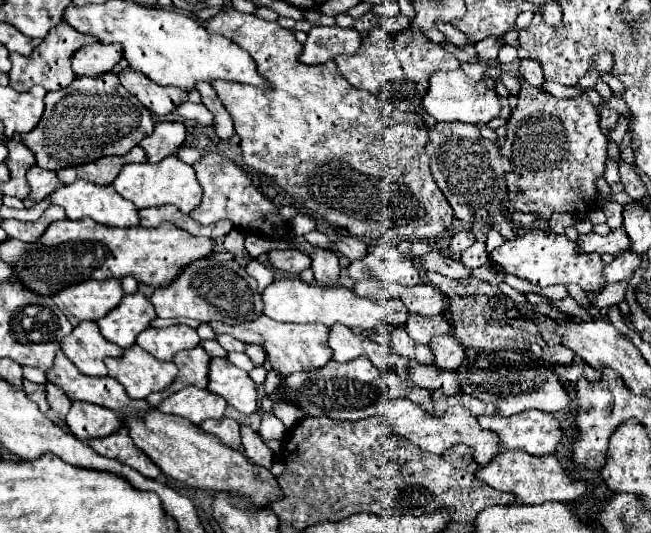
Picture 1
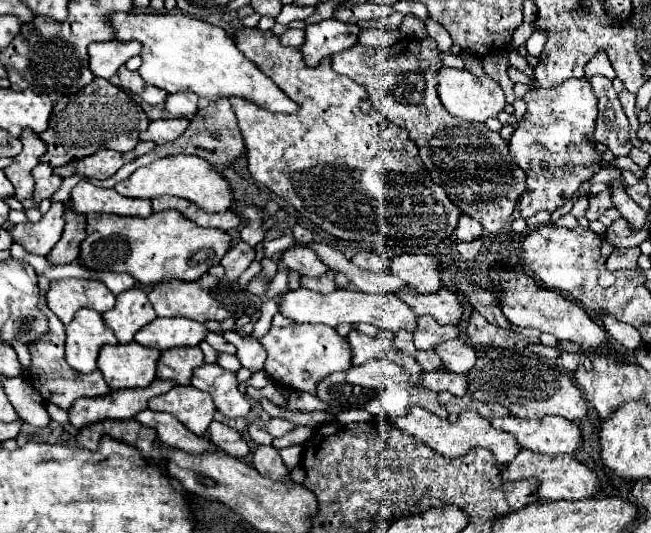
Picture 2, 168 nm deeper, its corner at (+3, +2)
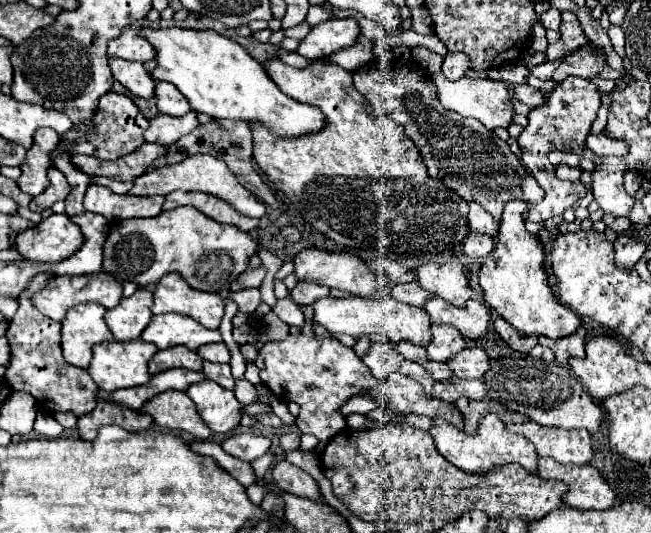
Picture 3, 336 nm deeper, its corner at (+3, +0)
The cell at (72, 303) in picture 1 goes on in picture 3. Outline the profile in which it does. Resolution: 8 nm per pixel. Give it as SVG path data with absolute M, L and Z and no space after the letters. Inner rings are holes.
M98 272L98 274L86 274L86 276L52 276L46 290L38 292L32 298L32 304L44 316L48 316L48 318L52 318L56 322L62 322L66 312L70 308L74 308L76 304L98 302L104 308L112 308L112 306L118 306L120 298L122 298L122 282L118 282L114 276L110 276L106 272Z

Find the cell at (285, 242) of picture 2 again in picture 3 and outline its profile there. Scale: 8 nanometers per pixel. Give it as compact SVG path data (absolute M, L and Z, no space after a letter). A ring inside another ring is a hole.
M260 266L260 268L256 268L256 270L246 270L246 272L240 276L240 282L242 282L242 286L246 286L246 288L258 288L258 286L262 284L264 276L266 276L266 268Z

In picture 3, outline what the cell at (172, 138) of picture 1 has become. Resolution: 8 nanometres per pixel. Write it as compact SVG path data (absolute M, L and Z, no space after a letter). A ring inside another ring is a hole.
M188 112L178 118L160 114L150 120L150 128L144 132L144 140L170 146L172 142L178 142L182 136L190 134L196 126L198 126L196 112Z

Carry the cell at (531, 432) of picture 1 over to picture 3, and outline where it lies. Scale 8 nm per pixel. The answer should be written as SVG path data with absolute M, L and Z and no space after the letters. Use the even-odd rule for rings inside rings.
M536 422L508 424L510 432L528 438L540 456L550 456L560 464L588 464L592 460L592 440L588 430L546 428Z

